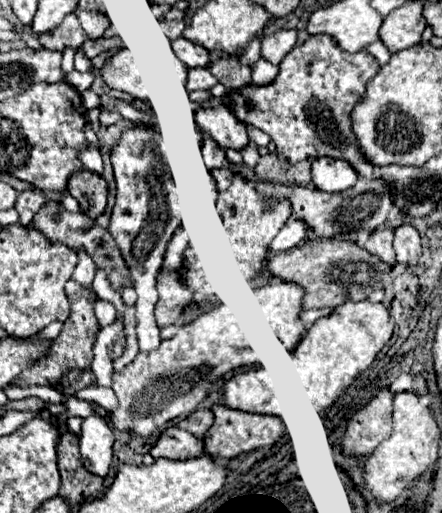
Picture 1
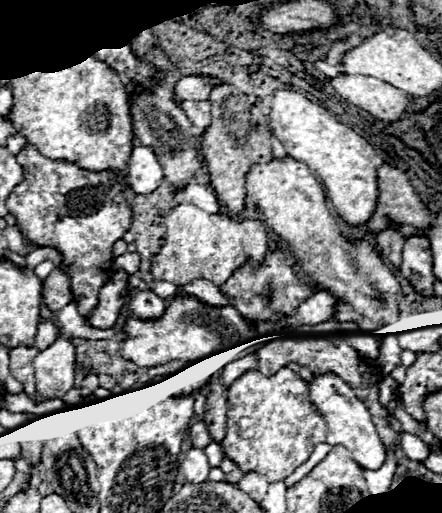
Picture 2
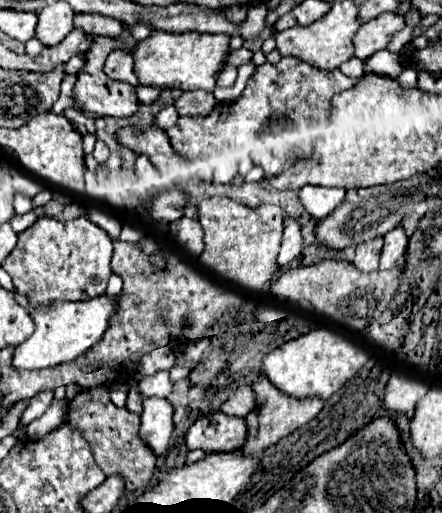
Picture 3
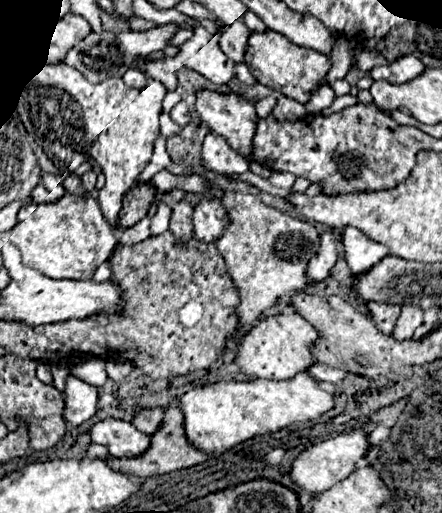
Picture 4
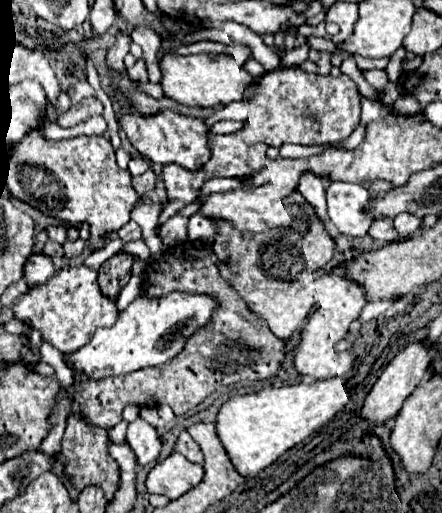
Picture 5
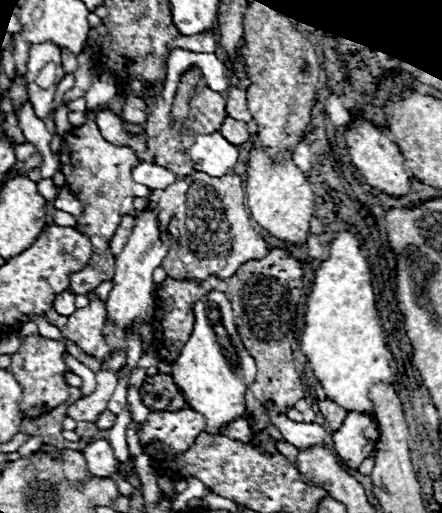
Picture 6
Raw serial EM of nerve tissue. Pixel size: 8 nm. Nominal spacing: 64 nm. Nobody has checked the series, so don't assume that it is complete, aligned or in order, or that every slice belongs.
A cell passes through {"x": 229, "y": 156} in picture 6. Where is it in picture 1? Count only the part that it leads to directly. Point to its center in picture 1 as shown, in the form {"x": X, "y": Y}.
{"x": 330, "y": 175}

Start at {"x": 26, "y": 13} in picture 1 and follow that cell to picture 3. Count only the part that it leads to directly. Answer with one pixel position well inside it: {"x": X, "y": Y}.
{"x": 22, "y": 27}

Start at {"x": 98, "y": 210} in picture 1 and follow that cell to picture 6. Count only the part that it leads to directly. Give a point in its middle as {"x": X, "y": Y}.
{"x": 160, "y": 392}

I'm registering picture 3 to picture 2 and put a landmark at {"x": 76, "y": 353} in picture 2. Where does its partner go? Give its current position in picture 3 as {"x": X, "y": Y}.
{"x": 127, "y": 123}

